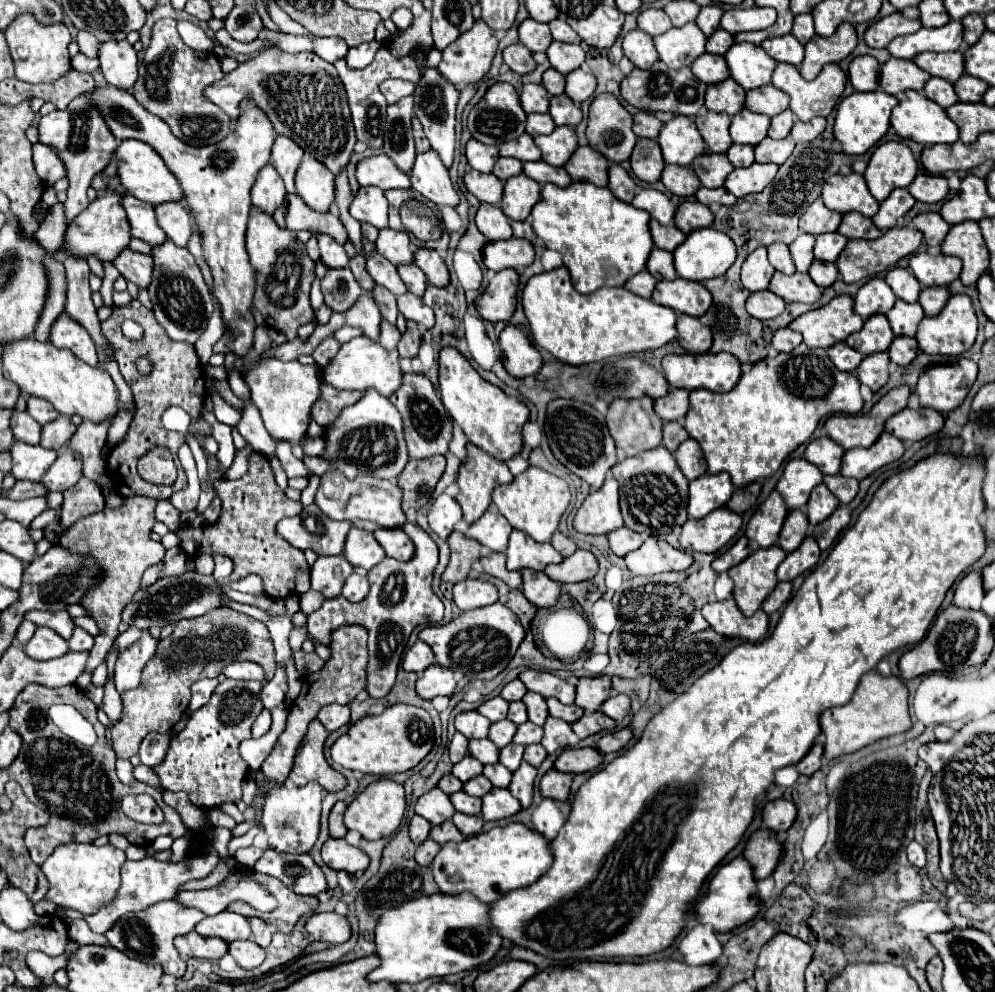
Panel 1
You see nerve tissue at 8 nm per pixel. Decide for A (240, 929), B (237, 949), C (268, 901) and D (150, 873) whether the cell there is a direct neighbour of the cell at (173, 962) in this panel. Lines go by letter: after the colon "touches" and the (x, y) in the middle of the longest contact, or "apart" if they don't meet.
A: touches (198, 922)
B: apart
C: touches (190, 906)
D: touches (139, 910)

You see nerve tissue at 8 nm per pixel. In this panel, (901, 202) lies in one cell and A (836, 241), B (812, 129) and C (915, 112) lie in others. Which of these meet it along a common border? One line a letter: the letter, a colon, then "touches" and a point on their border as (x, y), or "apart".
A: apart
B: apart
C: apart

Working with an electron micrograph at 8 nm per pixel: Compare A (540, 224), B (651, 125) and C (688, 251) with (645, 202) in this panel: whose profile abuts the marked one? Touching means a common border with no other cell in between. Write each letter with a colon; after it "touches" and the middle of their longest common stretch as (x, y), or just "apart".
A: touches (641, 209)
B: apart
C: apart

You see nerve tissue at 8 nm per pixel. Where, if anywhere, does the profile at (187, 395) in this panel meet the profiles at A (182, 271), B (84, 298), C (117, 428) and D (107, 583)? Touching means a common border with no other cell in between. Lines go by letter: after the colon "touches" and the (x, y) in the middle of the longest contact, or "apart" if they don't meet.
A: touches (166, 331)
B: touches (106, 339)
C: touches (126, 432)
D: touches (142, 496)

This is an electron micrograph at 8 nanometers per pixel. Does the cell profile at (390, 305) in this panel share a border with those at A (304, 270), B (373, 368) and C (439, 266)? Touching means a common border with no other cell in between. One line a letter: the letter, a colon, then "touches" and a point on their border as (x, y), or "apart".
A: apart
B: apart
C: apart

